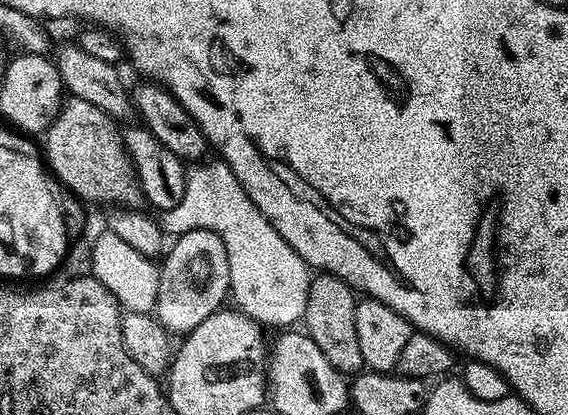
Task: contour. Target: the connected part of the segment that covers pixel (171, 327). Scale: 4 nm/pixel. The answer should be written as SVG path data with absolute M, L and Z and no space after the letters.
M188 231L171 243L163 260L159 267L158 298L154 315L166 333L185 336L201 325L210 314L219 311L223 307L223 300L229 295L226 248L212 231Z

